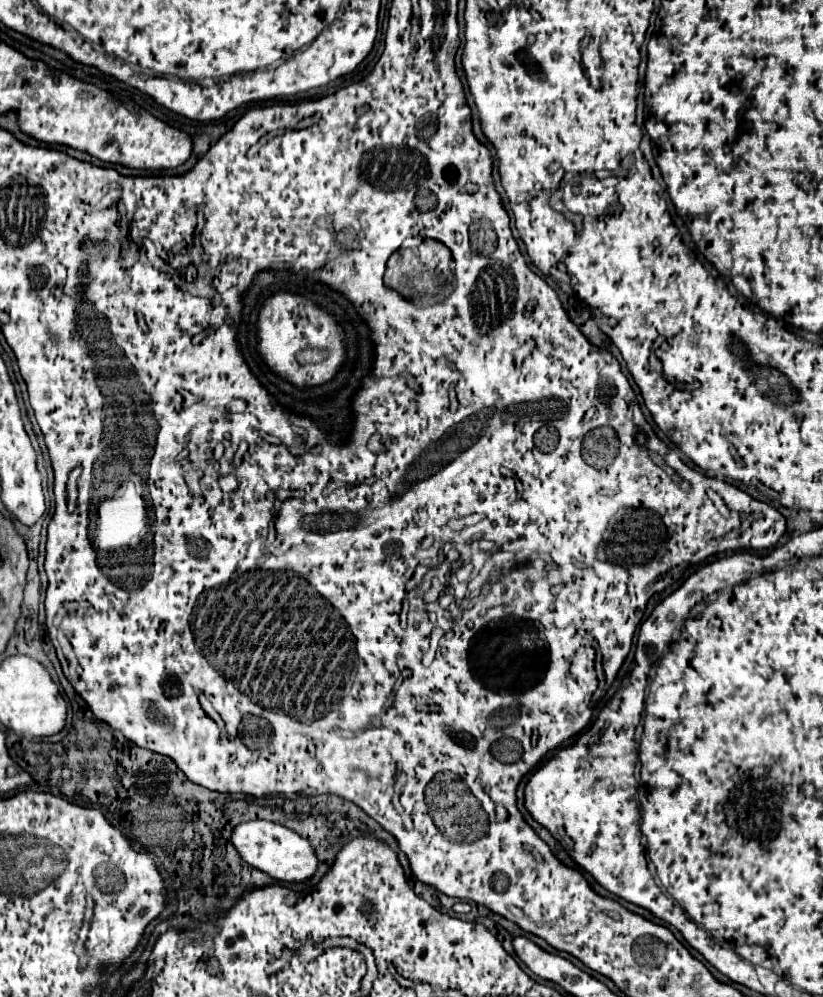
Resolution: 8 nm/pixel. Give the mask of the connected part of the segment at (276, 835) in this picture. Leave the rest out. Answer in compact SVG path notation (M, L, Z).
M252 820L234 828L232 842L240 856L254 868L266 872L280 882L306 882L318 868L318 858L312 844L294 830L268 820Z

